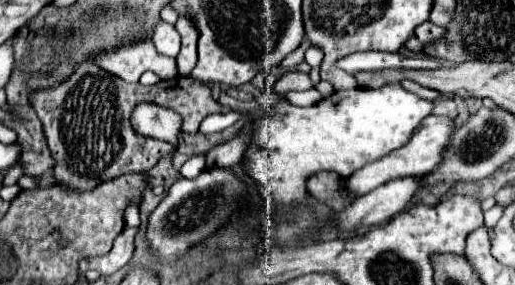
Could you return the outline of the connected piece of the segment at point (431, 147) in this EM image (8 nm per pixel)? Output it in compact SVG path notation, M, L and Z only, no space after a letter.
M428 115L426 119L420 121L420 125L414 129L410 141L404 147L400 147L398 151L392 151L390 155L384 155L382 159L378 159L374 163L368 163L366 167L354 171L350 177L344 177L342 179L342 187L346 191L350 191L350 195L360 197L360 195L366 195L368 191L372 191L372 189L392 181L392 179L398 179L398 177L418 177L418 175L430 173L442 159L442 147L450 139L450 131L454 131L454 121L452 119Z

